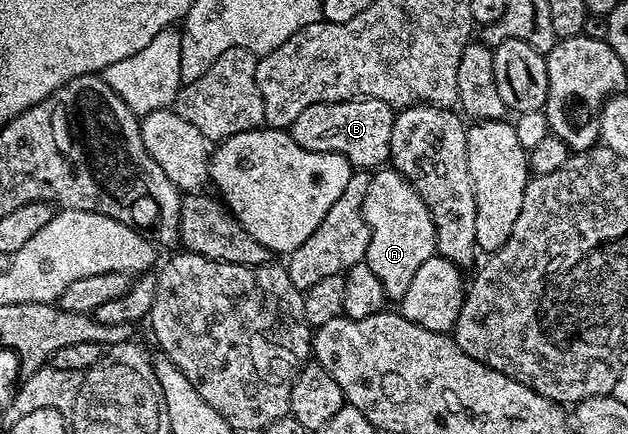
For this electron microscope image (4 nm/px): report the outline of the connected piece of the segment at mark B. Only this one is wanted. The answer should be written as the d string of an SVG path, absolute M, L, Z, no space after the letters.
M346 99L344 103L314 103L290 125L291 136L301 149L332 151L344 155L355 169L379 169L390 160L396 112L385 101Z

